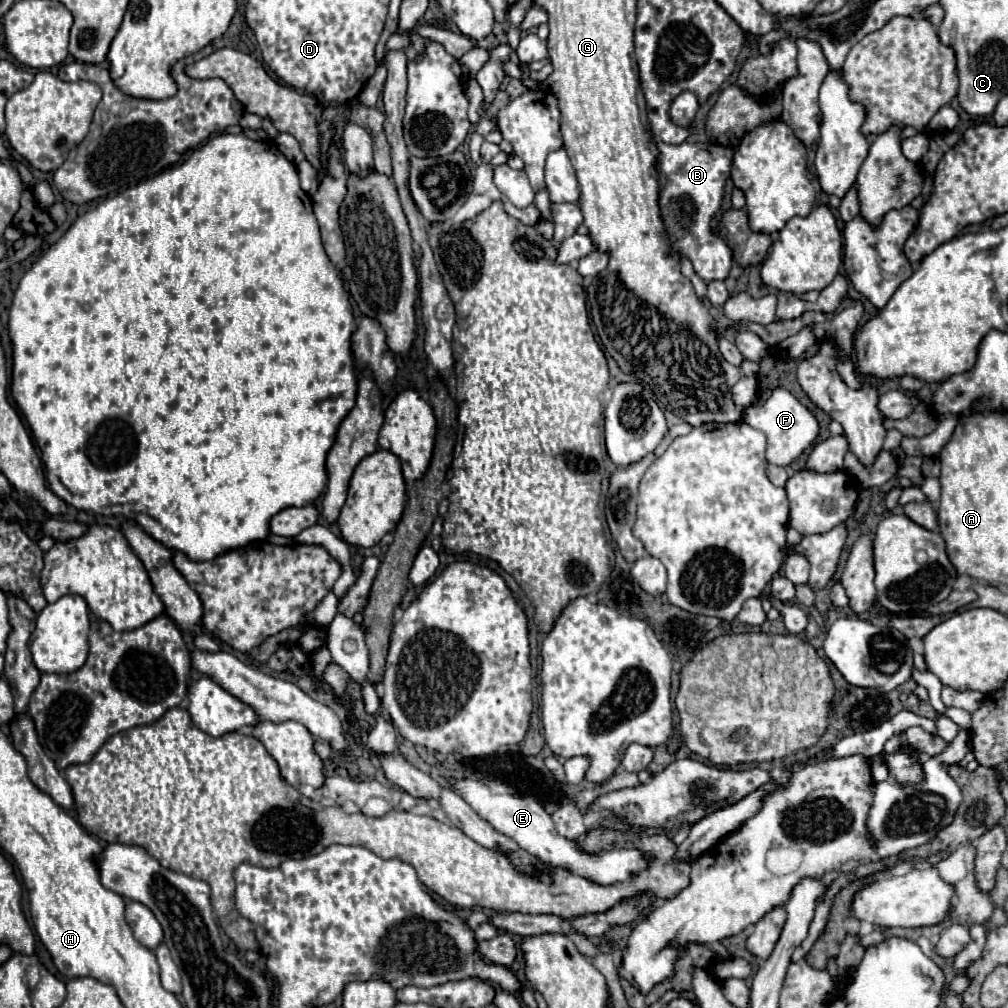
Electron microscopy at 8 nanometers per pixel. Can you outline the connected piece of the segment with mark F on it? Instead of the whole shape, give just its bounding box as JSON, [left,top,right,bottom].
[742,386,818,466]

